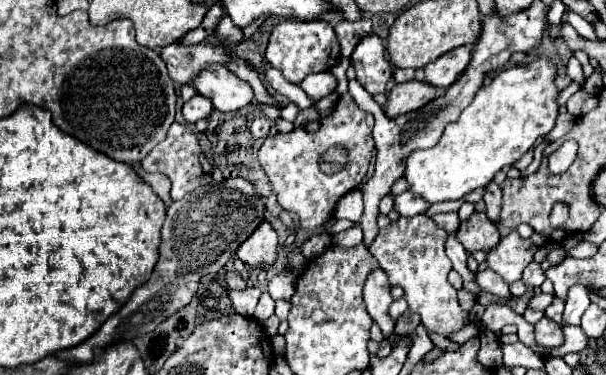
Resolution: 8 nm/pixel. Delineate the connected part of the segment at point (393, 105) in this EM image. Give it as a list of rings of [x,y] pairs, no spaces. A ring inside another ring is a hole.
[[[423,81],[399,83],[399,85],[393,85],[393,89],[387,93],[387,103],[383,111],[387,117],[399,117],[427,105],[435,95],[437,95],[437,89]]]

